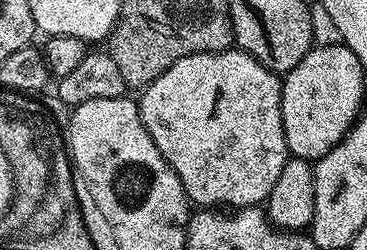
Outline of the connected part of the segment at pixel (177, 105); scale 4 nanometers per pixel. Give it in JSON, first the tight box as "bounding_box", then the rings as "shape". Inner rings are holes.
{"bounding_box":[138,47,290,211],"shape":[[[239,47],[223,49],[221,53],[186,55],[186,59],[178,59],[178,63],[174,63],[166,71],[162,71],[162,75],[158,75],[158,79],[154,79],[150,84],[144,86],[139,94],[138,104],[140,118],[146,131],[150,131],[150,139],[154,139],[158,151],[162,151],[162,159],[166,159],[166,163],[170,163],[170,167],[178,175],[188,200],[193,206],[223,207],[225,210],[235,211],[260,207],[267,202],[270,191],[274,191],[274,183],[278,183],[278,175],[282,175],[282,167],[286,167],[290,154],[286,143],[286,131],[282,123],[281,78],[277,74],[271,73],[266,67],[262,67],[262,63],[258,63],[258,59],[254,59]]]}

